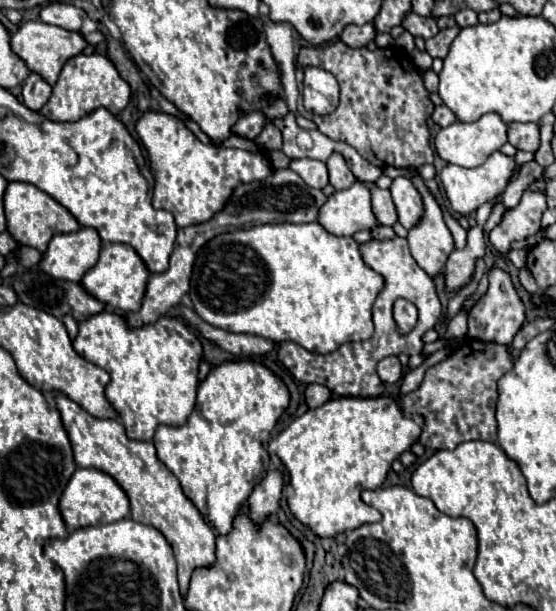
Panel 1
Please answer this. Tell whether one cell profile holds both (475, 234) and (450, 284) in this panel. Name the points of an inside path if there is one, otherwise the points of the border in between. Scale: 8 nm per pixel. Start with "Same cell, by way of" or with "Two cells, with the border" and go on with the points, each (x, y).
Same cell, by way of (456, 280)

